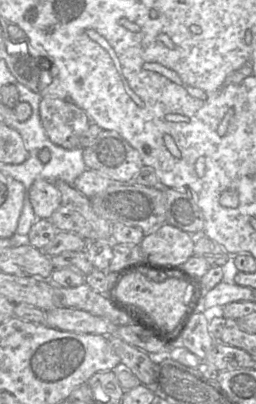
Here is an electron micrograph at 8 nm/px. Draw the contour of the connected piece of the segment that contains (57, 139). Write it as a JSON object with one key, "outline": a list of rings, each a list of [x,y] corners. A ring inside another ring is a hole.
{"outline":[[[43,97],[39,112],[48,138],[65,149],[78,148],[82,134],[91,120],[86,112],[71,100]]]}

